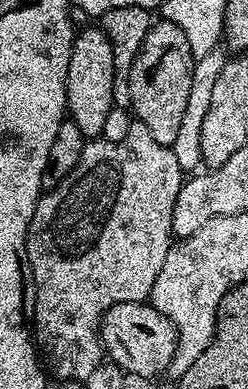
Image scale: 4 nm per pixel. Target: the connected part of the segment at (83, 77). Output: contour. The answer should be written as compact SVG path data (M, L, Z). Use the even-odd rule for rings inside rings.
M101 27L79 28L74 34L74 50L68 63L66 76L66 112L69 120L80 127L82 136L87 139L102 137L107 116L115 107L112 95L114 78L114 56L108 35Z

